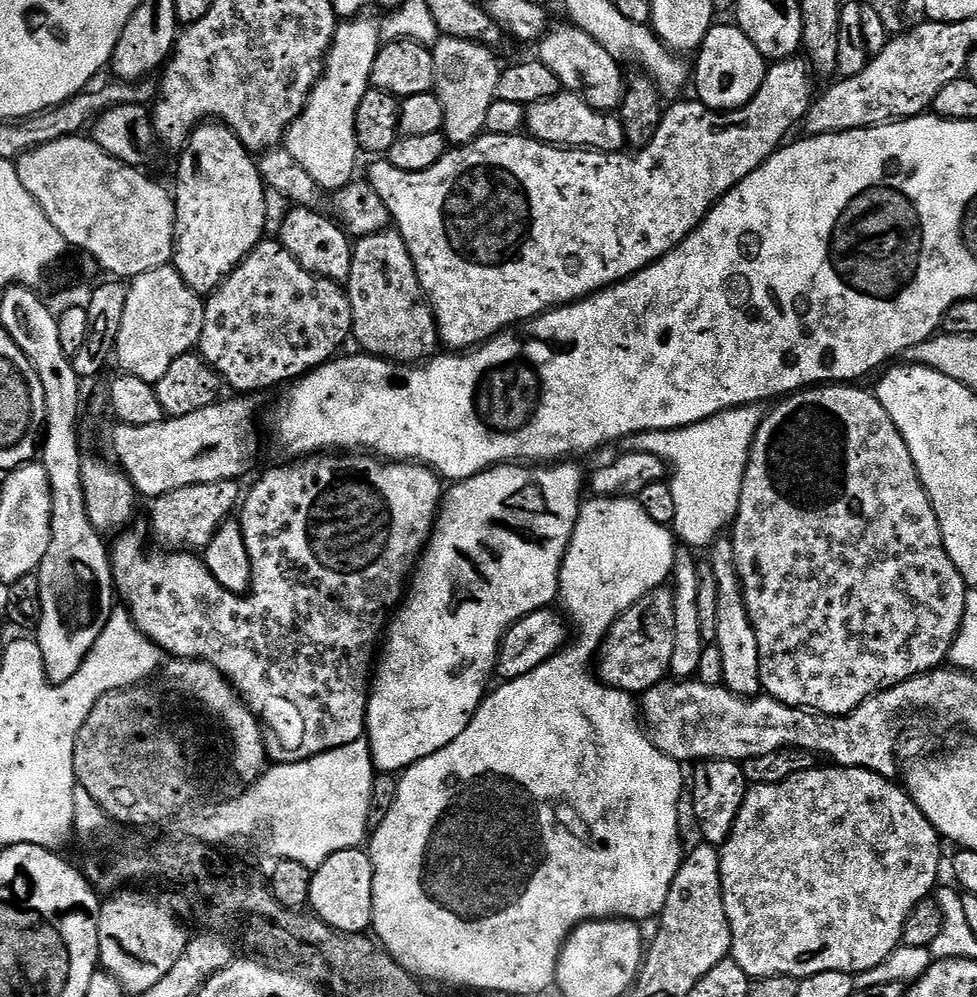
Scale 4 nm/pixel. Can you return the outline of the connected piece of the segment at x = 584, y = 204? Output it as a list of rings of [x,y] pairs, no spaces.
[[[793,58],[773,63],[764,73],[764,81],[758,94],[754,94],[754,98],[746,102],[746,106],[733,108],[731,112],[718,112],[714,108],[707,108],[695,98],[684,100],[661,115],[660,125],[652,141],[635,154],[628,154],[632,156],[624,156],[625,154],[620,152],[557,148],[551,144],[541,144],[539,140],[533,140],[524,134],[515,136],[481,134],[472,143],[461,144],[445,152],[443,158],[434,162],[434,166],[430,166],[430,170],[407,172],[398,170],[398,166],[394,166],[387,158],[373,159],[376,161],[369,166],[366,179],[370,186],[374,186],[374,190],[378,190],[378,198],[382,198],[382,202],[390,210],[395,231],[399,232],[410,250],[410,258],[416,267],[418,282],[422,286],[425,297],[430,301],[436,317],[439,343],[445,344],[448,347],[445,349],[448,350],[471,350],[502,331],[540,316],[549,308],[574,304],[577,300],[592,295],[593,292],[610,288],[619,280],[630,278],[636,272],[641,272],[643,268],[650,267],[654,261],[662,259],[667,252],[674,250],[691,232],[696,231],[709,210],[730,189],[738,186],[742,178],[761,168],[776,153],[776,149],[789,139],[788,131],[795,124],[797,127],[803,121],[809,106],[812,105],[814,99],[812,80],[814,81],[814,73],[807,59]]]

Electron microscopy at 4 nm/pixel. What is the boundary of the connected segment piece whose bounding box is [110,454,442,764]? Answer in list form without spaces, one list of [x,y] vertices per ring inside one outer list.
[[[313,454],[288,463],[292,464],[270,469],[249,492],[247,489],[238,512],[240,529],[244,531],[244,541],[252,563],[252,587],[247,594],[237,594],[223,588],[214,578],[214,574],[210,574],[203,559],[191,551],[172,550],[167,554],[163,551],[148,552],[143,538],[132,532],[133,530],[119,533],[115,537],[116,545],[113,543],[110,548],[115,595],[124,599],[121,600],[123,607],[128,609],[138,630],[142,630],[142,634],[146,634],[146,638],[153,640],[161,653],[169,657],[178,660],[204,660],[217,668],[259,720],[260,727],[264,729],[268,759],[272,764],[293,764],[309,760],[338,746],[346,746],[365,735],[370,681],[374,675],[378,645],[385,635],[390,613],[401,603],[406,585],[434,531],[442,503],[441,477],[419,462],[385,462],[368,454]]]

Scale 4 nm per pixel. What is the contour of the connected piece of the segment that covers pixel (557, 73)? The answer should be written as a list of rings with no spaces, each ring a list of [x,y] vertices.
[[[573,24],[566,26],[553,27],[539,41],[538,59],[554,71],[554,76],[565,91],[579,93],[583,90],[585,100],[596,111],[612,112],[619,109],[626,83],[621,63],[609,54],[605,45],[590,38],[585,31]]]

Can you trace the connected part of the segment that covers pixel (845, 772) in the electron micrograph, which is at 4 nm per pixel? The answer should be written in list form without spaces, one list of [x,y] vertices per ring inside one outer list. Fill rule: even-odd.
[[[817,766],[794,774],[790,778],[786,778],[777,784],[754,784],[749,787],[746,798],[742,802],[742,810],[738,810],[738,818],[734,822],[734,830],[730,834],[730,838],[720,848],[720,877],[722,878],[722,902],[726,906],[726,918],[730,922],[730,934],[732,935],[732,951],[730,959],[738,962],[738,966],[742,966],[742,970],[753,981],[765,980],[771,976],[793,976],[796,980],[804,980],[807,976],[814,974],[826,974],[827,972],[846,972],[849,974],[859,974],[866,970],[874,970],[874,966],[882,966],[882,962],[886,962],[886,958],[890,958],[890,954],[894,954],[896,948],[901,947],[904,938],[904,927],[906,926],[906,918],[910,918],[910,910],[914,910],[914,906],[918,906],[918,902],[929,899],[933,895],[934,889],[938,882],[936,879],[940,876],[940,844],[942,845],[942,837],[936,833],[934,826],[924,817],[922,810],[918,810],[918,806],[912,801],[911,796],[895,779],[887,776],[880,776],[876,772],[871,772],[865,768],[842,768],[839,766]]]

